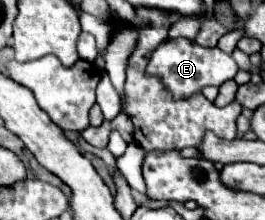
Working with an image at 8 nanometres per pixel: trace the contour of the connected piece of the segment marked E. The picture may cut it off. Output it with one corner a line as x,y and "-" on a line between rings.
168,39
164,41
154,53
152,53
152,59
148,63
148,69
146,69
148,75
156,75
164,81
164,85
172,91
174,97
178,99
186,99
190,97
192,93
198,93
202,91
206,85
216,85
220,87
224,81
230,81
234,79
234,75
238,73
238,65
236,61
220,51
218,47
200,47
196,43
192,43
190,39

